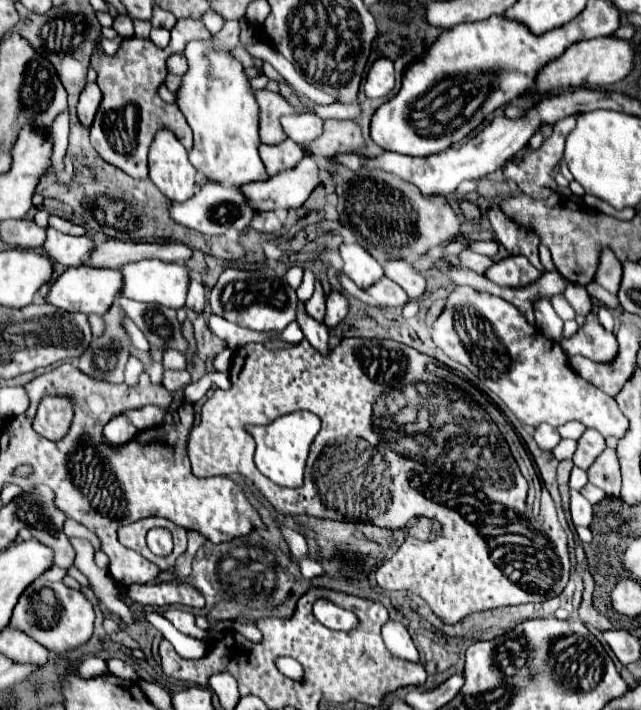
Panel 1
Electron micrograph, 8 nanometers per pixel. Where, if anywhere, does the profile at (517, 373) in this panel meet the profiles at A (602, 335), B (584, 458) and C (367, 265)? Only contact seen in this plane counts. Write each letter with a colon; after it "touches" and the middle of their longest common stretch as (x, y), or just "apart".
A: touches (563, 350)
B: touches (597, 431)
C: apart

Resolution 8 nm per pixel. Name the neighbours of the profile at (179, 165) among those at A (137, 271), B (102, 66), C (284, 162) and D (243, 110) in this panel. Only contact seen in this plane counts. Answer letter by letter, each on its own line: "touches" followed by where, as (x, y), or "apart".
A: apart
B: touches (174, 134)
C: apart
D: touches (191, 164)

